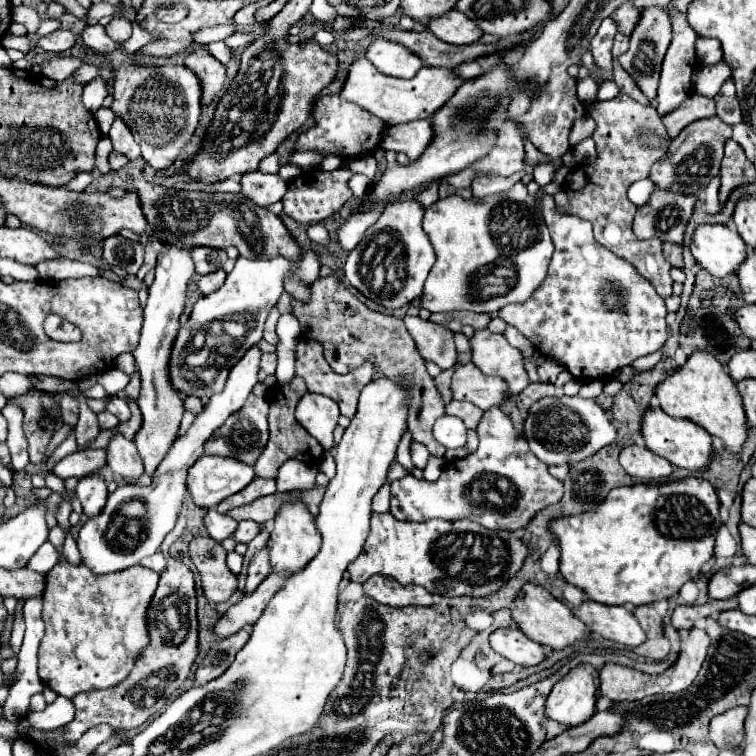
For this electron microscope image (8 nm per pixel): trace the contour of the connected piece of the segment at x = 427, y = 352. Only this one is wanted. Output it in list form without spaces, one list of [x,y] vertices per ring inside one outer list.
[[[409,316],[403,319],[407,331],[411,333],[419,355],[425,361],[437,363],[441,369],[451,369],[457,361],[455,353],[455,333],[439,323],[425,321],[419,316]]]

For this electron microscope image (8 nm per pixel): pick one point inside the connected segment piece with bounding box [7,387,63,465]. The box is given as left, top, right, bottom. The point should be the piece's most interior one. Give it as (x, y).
(43, 417)

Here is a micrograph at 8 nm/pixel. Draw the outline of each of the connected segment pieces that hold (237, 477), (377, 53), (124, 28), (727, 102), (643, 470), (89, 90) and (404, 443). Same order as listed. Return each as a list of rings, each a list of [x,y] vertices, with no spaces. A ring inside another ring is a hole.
[[[203,455],[187,471],[187,489],[195,505],[209,509],[247,487],[253,477],[253,467],[237,459]]]
[[[377,39],[373,41],[367,51],[365,57],[385,75],[391,77],[403,77],[403,79],[411,79],[423,65],[421,59],[413,53],[409,53],[405,47],[401,47],[399,43],[393,41],[385,41],[385,39]]]
[[[125,17],[113,19],[105,25],[105,31],[113,41],[127,41],[131,37],[131,21]]]
[[[729,77],[721,91],[715,95],[715,103],[717,103],[717,115],[729,123],[729,125],[735,125],[735,123],[741,123],[741,107],[737,103],[737,97],[735,97],[735,83],[733,79]]]
[[[643,445],[623,447],[619,463],[631,477],[639,477],[643,481],[659,481],[673,471],[673,465],[667,459],[655,455]]]
[[[95,77],[91,79],[87,85],[85,85],[85,91],[83,91],[83,105],[95,113],[101,105],[103,105],[103,99],[107,97],[107,81],[103,77]]]
[[[407,429],[403,437],[401,438],[396,453],[396,461],[401,463],[401,465],[403,465],[405,469],[407,469],[408,474],[411,473],[412,469],[414,468],[409,449],[412,440],[412,435],[410,431]]]

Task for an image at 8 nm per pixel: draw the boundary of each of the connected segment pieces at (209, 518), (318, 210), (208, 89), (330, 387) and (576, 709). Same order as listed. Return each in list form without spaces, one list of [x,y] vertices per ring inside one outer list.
[[[209,509],[203,517],[203,523],[209,531],[209,537],[215,541],[223,541],[231,537],[233,531],[237,529],[237,521],[225,513],[219,513],[217,509]]]
[[[335,169],[335,171],[329,171],[329,173],[323,171],[323,183],[317,181],[317,175],[319,173],[311,173],[311,175],[303,175],[303,177],[291,181],[287,185],[285,197],[281,199],[283,213],[289,215],[291,219],[295,219],[297,223],[309,225],[309,223],[323,221],[323,219],[331,217],[335,211],[339,211],[345,205],[345,201],[349,201],[353,197],[349,187],[347,187],[347,181],[351,177],[349,169]]]
[[[205,49],[193,51],[185,57],[185,67],[189,67],[201,81],[201,105],[207,107],[215,95],[221,95],[225,87],[225,65],[213,59]]]
[[[305,335],[301,337],[301,343],[299,343],[295,355],[297,355],[295,371],[297,371],[299,377],[305,379],[307,391],[311,391],[311,393],[321,393],[321,395],[331,397],[331,399],[339,405],[341,415],[345,415],[345,417],[351,419],[351,417],[355,415],[355,411],[357,411],[357,399],[359,399],[361,389],[363,389],[363,387],[371,381],[371,377],[373,377],[373,365],[371,365],[371,363],[363,363],[361,367],[353,369],[351,373],[339,375],[339,373],[335,373],[335,371],[329,367],[329,363],[325,361],[321,343],[317,343],[315,339],[309,339],[309,337],[305,337]]]
[[[579,663],[565,677],[561,677],[545,705],[549,719],[575,727],[585,723],[595,713],[595,703],[599,697],[599,673],[591,663]]]

